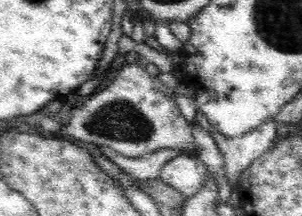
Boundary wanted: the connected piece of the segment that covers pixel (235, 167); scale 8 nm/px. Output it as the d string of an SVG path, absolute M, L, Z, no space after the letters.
M266 120L258 128L248 133L229 139L218 133L216 129L211 130L213 139L218 149L226 160L226 175L232 190L237 190L240 183L242 171L258 159L262 153L266 153L276 139L276 120Z

